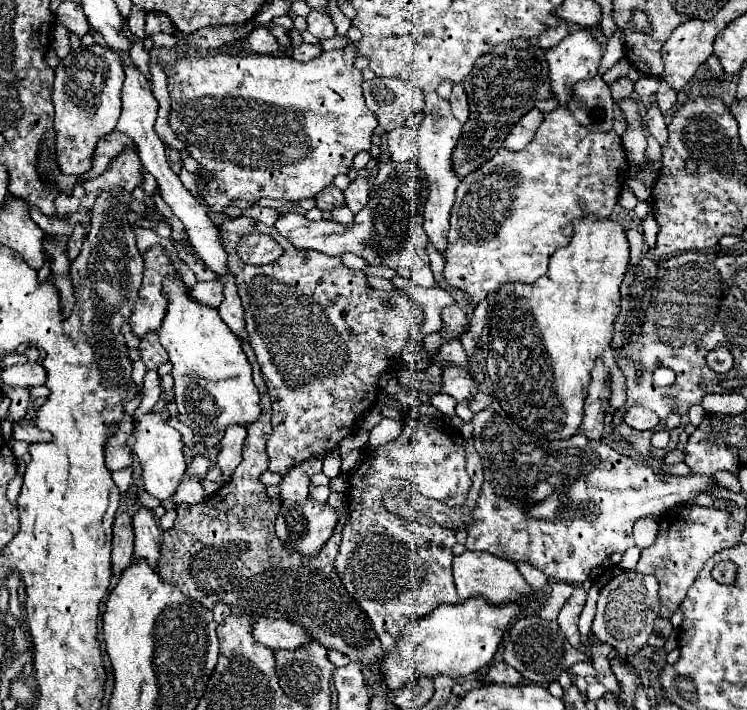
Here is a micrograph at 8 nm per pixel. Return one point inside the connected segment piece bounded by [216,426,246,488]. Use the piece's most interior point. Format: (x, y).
(230, 450)

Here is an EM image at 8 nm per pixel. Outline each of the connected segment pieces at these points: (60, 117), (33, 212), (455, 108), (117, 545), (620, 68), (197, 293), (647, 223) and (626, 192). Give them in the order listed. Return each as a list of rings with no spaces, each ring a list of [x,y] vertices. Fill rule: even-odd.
[[[104,44],[72,50],[56,66],[52,88],[52,102],[56,110],[56,160],[64,174],[84,174],[92,160],[96,142],[116,128],[120,118],[120,90],[124,82],[124,68],[120,56]]]
[[[30,206],[29,214],[32,220],[38,224],[45,234],[70,235],[76,223],[90,222],[92,211],[89,210],[85,214],[76,212],[72,214],[72,216],[69,216],[68,219],[60,220],[57,218],[49,218],[42,214],[37,207]]]
[[[454,84],[448,102],[450,102],[450,106],[452,106],[452,114],[454,114],[462,124],[466,124],[470,112],[468,112],[468,100],[466,100],[464,86],[462,86],[462,84]]]
[[[118,514],[114,520],[114,538],[112,538],[112,574],[118,576],[134,556],[134,532],[132,520],[128,514]]]
[[[620,60],[618,64],[614,64],[614,66],[604,74],[604,82],[606,82],[606,84],[610,84],[610,82],[618,80],[620,76],[626,76],[626,74],[628,74],[628,70],[630,70],[630,64],[628,64],[626,60]]]
[[[210,280],[210,282],[196,282],[190,290],[190,298],[194,302],[200,302],[204,306],[212,306],[212,308],[218,308],[220,302],[222,302],[222,286],[220,282],[216,280]]]
[[[648,214],[644,220],[642,220],[642,227],[644,231],[644,239],[649,248],[653,248],[656,244],[658,226],[656,226],[656,220],[652,214]]]
[[[624,185],[618,199],[618,204],[621,205],[625,209],[633,210],[637,202],[638,202],[638,199],[633,193],[633,191],[629,187]]]

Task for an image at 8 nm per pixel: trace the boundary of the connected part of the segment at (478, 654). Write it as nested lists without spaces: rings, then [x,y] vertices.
[[[472,596],[462,604],[440,604],[432,614],[424,616],[420,622],[412,622],[398,640],[398,650],[388,652],[380,668],[384,672],[384,682],[390,690],[398,690],[404,682],[416,680],[420,674],[430,678],[438,674],[450,674],[454,678],[462,678],[490,664],[502,636],[514,616],[522,612],[520,602],[506,604],[490,604],[482,596]]]

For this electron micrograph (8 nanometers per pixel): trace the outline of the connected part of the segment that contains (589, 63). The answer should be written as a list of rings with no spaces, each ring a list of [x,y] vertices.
[[[578,30],[568,34],[564,40],[560,40],[556,46],[546,50],[546,60],[548,60],[548,78],[550,78],[550,90],[552,96],[558,100],[560,106],[566,106],[574,94],[574,86],[580,80],[592,80],[598,74],[598,66],[602,60],[602,48],[600,44],[592,38],[588,30]]]

